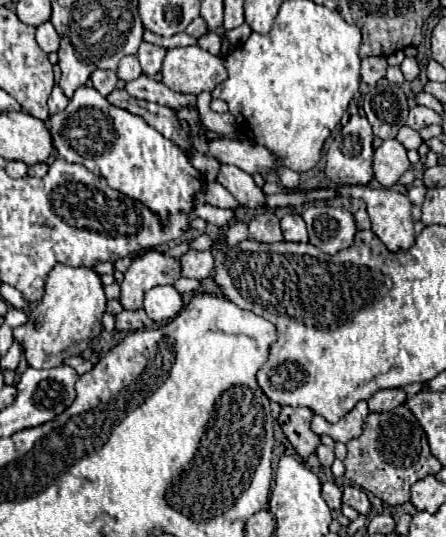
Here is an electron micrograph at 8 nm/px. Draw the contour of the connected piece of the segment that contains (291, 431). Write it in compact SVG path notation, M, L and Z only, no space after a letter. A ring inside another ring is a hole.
M283 406L279 416L281 430L285 432L287 440L293 444L293 448L303 460L307 460L321 442L319 436L309 428L311 418L313 412L309 408L291 408L291 406Z

